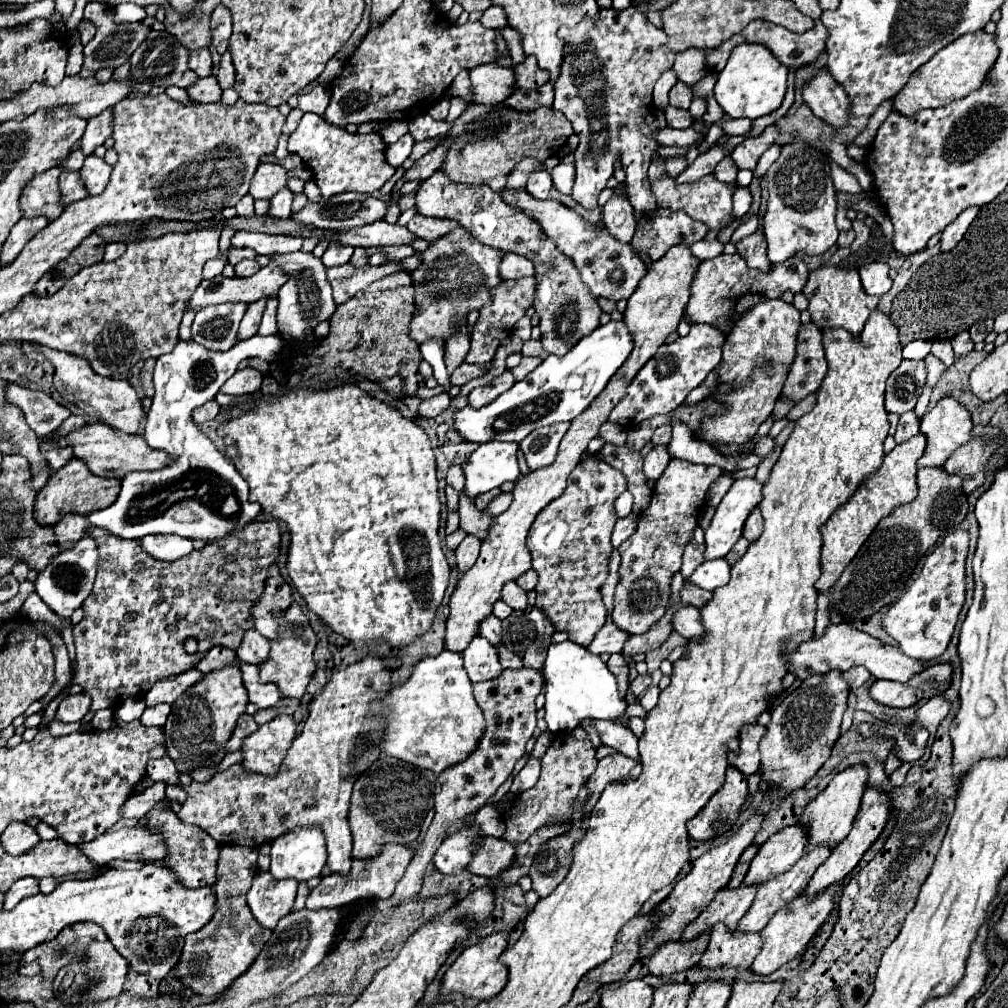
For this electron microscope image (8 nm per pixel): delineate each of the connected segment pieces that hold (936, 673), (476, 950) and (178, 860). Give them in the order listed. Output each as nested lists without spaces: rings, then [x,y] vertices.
[[[949,662],[935,664],[917,674],[909,682],[891,682],[891,680],[875,680],[869,688],[869,694],[875,702],[891,708],[909,708],[919,700],[929,700],[937,694],[943,694],[953,678],[953,668]]]
[[[495,932],[487,938],[483,938],[481,942],[477,942],[475,946],[465,948],[443,976],[439,1000],[445,1000],[445,994],[449,996],[453,992],[463,994],[463,996],[473,996],[477,1000],[489,1000],[489,998],[497,996],[507,984],[507,966],[499,962],[499,956],[505,952],[507,942],[509,942],[507,932]]]
[[[165,800],[159,802],[149,814],[149,824],[155,832],[161,830],[161,834],[167,840],[167,848],[169,848],[169,856],[163,860],[165,866],[169,866],[179,882],[183,882],[183,886],[187,888],[203,888],[203,886],[213,886],[217,882],[217,858],[219,858],[219,844],[199,826],[187,826],[179,820],[179,816],[173,810],[165,808]]]

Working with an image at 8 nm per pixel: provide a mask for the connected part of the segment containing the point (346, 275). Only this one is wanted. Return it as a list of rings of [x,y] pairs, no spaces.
[[[401,260],[383,264],[383,266],[361,266],[355,268],[353,264],[343,264],[337,268],[329,268],[327,270],[327,280],[333,288],[333,298],[337,304],[347,302],[351,296],[355,296],[355,292],[367,288],[369,284],[373,284],[375,280],[391,274],[391,272],[401,272]]]

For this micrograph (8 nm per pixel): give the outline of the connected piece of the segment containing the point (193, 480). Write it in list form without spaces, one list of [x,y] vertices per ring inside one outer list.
[[[253,336],[249,340],[237,342],[227,352],[211,352],[203,348],[197,342],[177,342],[173,352],[163,354],[157,358],[153,382],[155,382],[155,396],[153,406],[147,412],[147,424],[145,424],[145,442],[155,450],[165,450],[175,462],[155,470],[155,472],[131,472],[125,474],[121,480],[121,494],[115,504],[111,504],[107,510],[95,510],[87,516],[87,520],[99,528],[109,530],[111,534],[119,538],[143,538],[147,534],[177,534],[191,540],[205,540],[211,542],[215,538],[223,538],[231,532],[243,530],[243,526],[251,524],[257,514],[261,512],[261,506],[255,502],[249,502],[249,486],[241,478],[241,474],[235,470],[233,462],[221,454],[215,444],[199,430],[199,426],[193,422],[191,412],[197,406],[203,406],[205,402],[213,400],[219,388],[225,384],[227,378],[231,378],[237,372],[237,366],[245,358],[261,358],[265,362],[275,362],[283,358],[283,352],[287,348],[287,342],[279,336]]]

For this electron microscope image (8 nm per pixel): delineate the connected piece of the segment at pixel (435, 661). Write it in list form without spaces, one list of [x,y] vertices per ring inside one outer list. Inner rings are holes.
[[[443,650],[437,658],[421,660],[413,668],[413,676],[405,684],[395,686],[395,690],[391,690],[387,698],[371,702],[371,710],[381,712],[385,722],[383,754],[411,762],[413,766],[419,766],[419,768],[427,768],[437,776],[443,770],[447,770],[447,766],[467,760],[475,752],[475,746],[479,746],[479,738],[485,730],[481,708],[477,706],[473,696],[473,684],[469,682],[469,676],[463,668],[463,658],[449,650]]]

